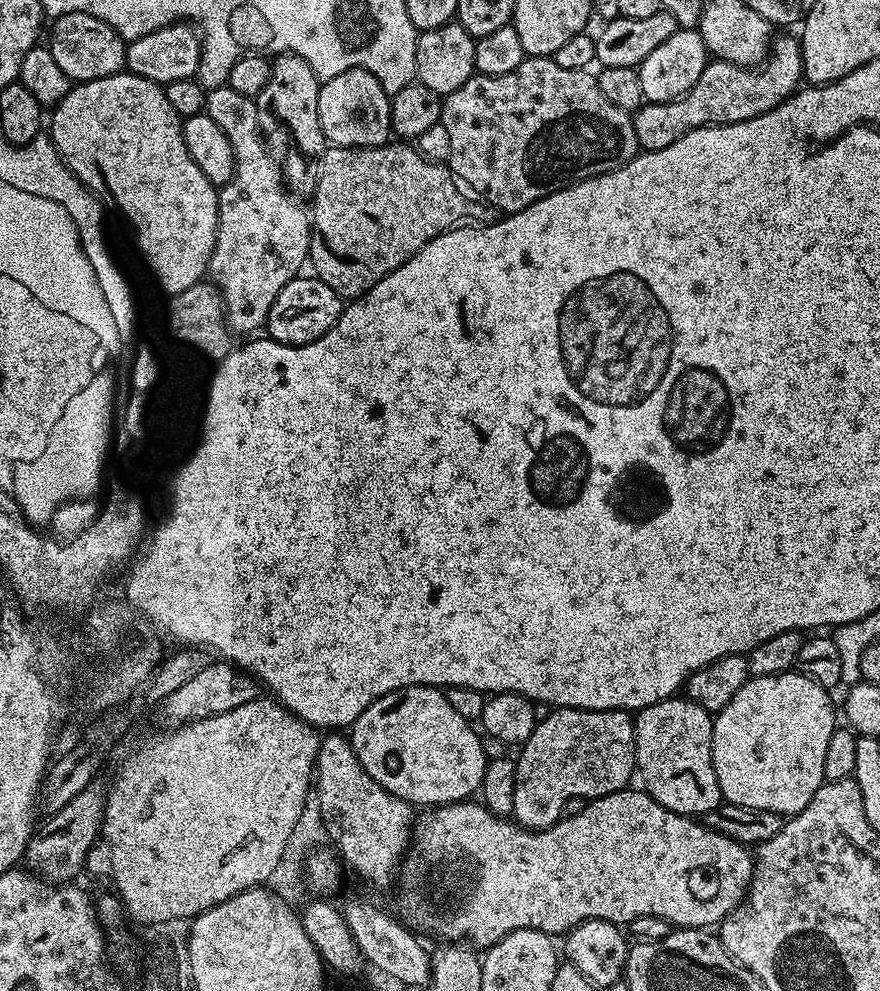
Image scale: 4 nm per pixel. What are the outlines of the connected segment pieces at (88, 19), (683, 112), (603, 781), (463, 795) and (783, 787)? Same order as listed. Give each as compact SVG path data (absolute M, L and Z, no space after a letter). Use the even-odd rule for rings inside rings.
M71 12L55 17L51 21L52 33L46 36L46 46L54 54L54 62L73 82L97 80L113 76L125 67L124 54L126 41L106 22L94 18L90 14Z
M777 35L764 63L750 68L713 59L704 67L702 78L694 82L686 96L661 104L645 102L636 109L632 116L632 125L637 145L645 152L662 150L670 146L670 142L678 142L678 138L682 138L687 132L693 132L696 128L746 122L750 118L758 118L793 95L801 87L803 75L802 50L795 35Z
M556 708L550 718L541 724L536 725L536 729L530 734L530 738L519 749L520 756L515 757L516 761L516 785L514 786L514 806L512 807L511 819L519 824L521 828L526 828L530 832L541 832L544 828L550 828L557 820L564 816L564 804L570 798L579 796L585 801L596 800L599 796L609 796L615 792L620 792L633 783L636 772L636 725L631 711L615 708L614 710L602 710L601 712L591 712L585 708Z
M430 684L399 688L375 700L351 724L350 739L366 774L413 806L458 804L475 797L489 762L481 733L450 706L439 687Z
M795 670L783 672L777 676L749 678L742 686L742 690L738 690L738 694L734 694L734 698L730 698L730 706L726 706L721 712L715 713L712 721L712 757L714 758L714 770L718 778L721 797L730 804L746 806L754 810L770 810L785 818L794 817L802 810L806 810L810 798L814 798L814 794L819 790L820 785L825 783L826 745L830 742L830 734L834 734L834 730L838 727L838 708L837 705L836 708L832 705L832 700L828 696L831 696L829 689L818 686L818 682L810 682L810 678L806 678L801 672Z

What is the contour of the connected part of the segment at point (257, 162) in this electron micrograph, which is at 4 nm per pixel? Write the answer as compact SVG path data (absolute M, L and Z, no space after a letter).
M227 86L222 88L210 88L207 89L204 98L204 112L219 126L222 130L222 134L226 134L226 138L234 150L234 162L236 163L234 174L225 182L225 184L223 184L218 192L218 226L216 227L216 241L214 242L212 257L208 263L207 275L210 277L211 283L215 284L220 290L220 296L224 299L224 315L228 317L228 326L232 329L233 333L240 334L240 332L252 332L248 334L256 334L259 333L256 332L259 328L261 331L261 329L267 325L270 306L274 306L274 298L278 298L282 286L286 286L286 282L295 280L297 276L301 275L303 268L300 267L302 267L303 264L305 267L306 261L309 259L308 241L310 239L310 212L305 205L304 208L300 205L303 203L301 203L293 193L288 191L288 186L284 183L284 174L280 167L280 161L274 155L269 141L260 130L258 110L256 109L256 102L253 97L238 94L238 90L234 90Z

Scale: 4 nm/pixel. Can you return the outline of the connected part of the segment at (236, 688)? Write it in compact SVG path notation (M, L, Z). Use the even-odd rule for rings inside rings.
M213 662L199 674L194 674L190 682L178 686L174 694L160 701L154 709L154 715L164 730L183 728L186 724L195 724L197 720L209 720L211 716L226 714L238 710L238 706L248 704L261 695L262 688L255 676L227 662Z

